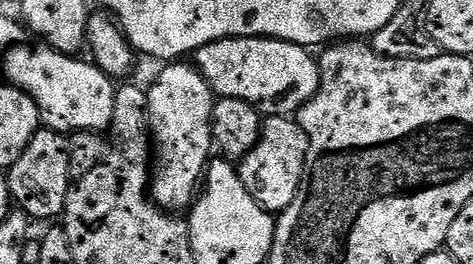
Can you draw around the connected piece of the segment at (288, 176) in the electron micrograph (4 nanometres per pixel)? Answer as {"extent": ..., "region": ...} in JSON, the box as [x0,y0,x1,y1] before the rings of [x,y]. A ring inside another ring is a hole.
{"extent":[237,116,309,216],"region":[[[271,116],[262,123],[259,139],[255,147],[241,159],[238,159],[237,169],[241,184],[245,184],[249,196],[268,210],[272,216],[283,213],[297,196],[301,188],[301,180],[307,163],[309,140],[299,127],[298,121],[291,116]]]}

